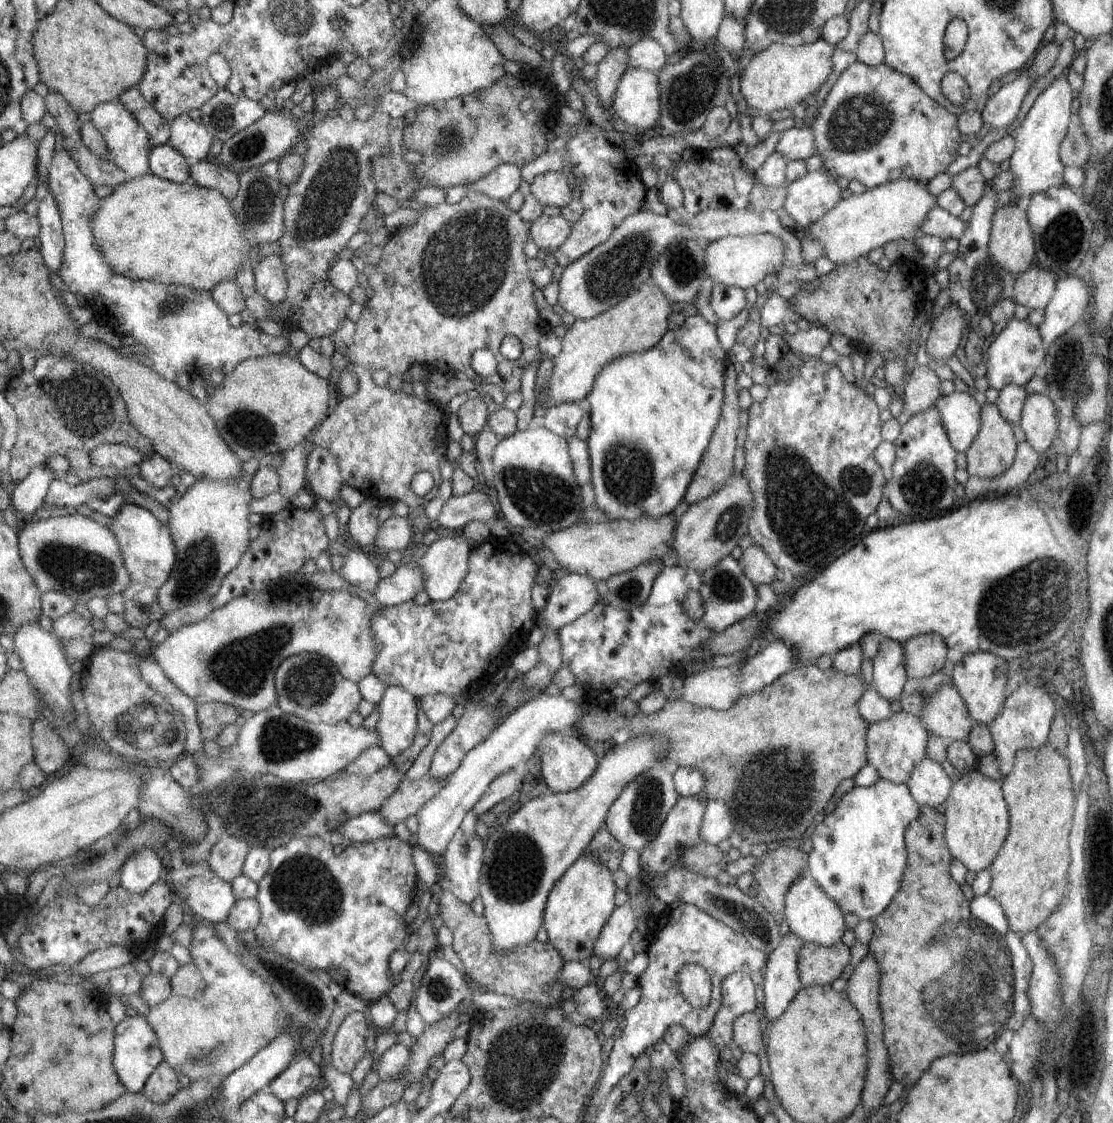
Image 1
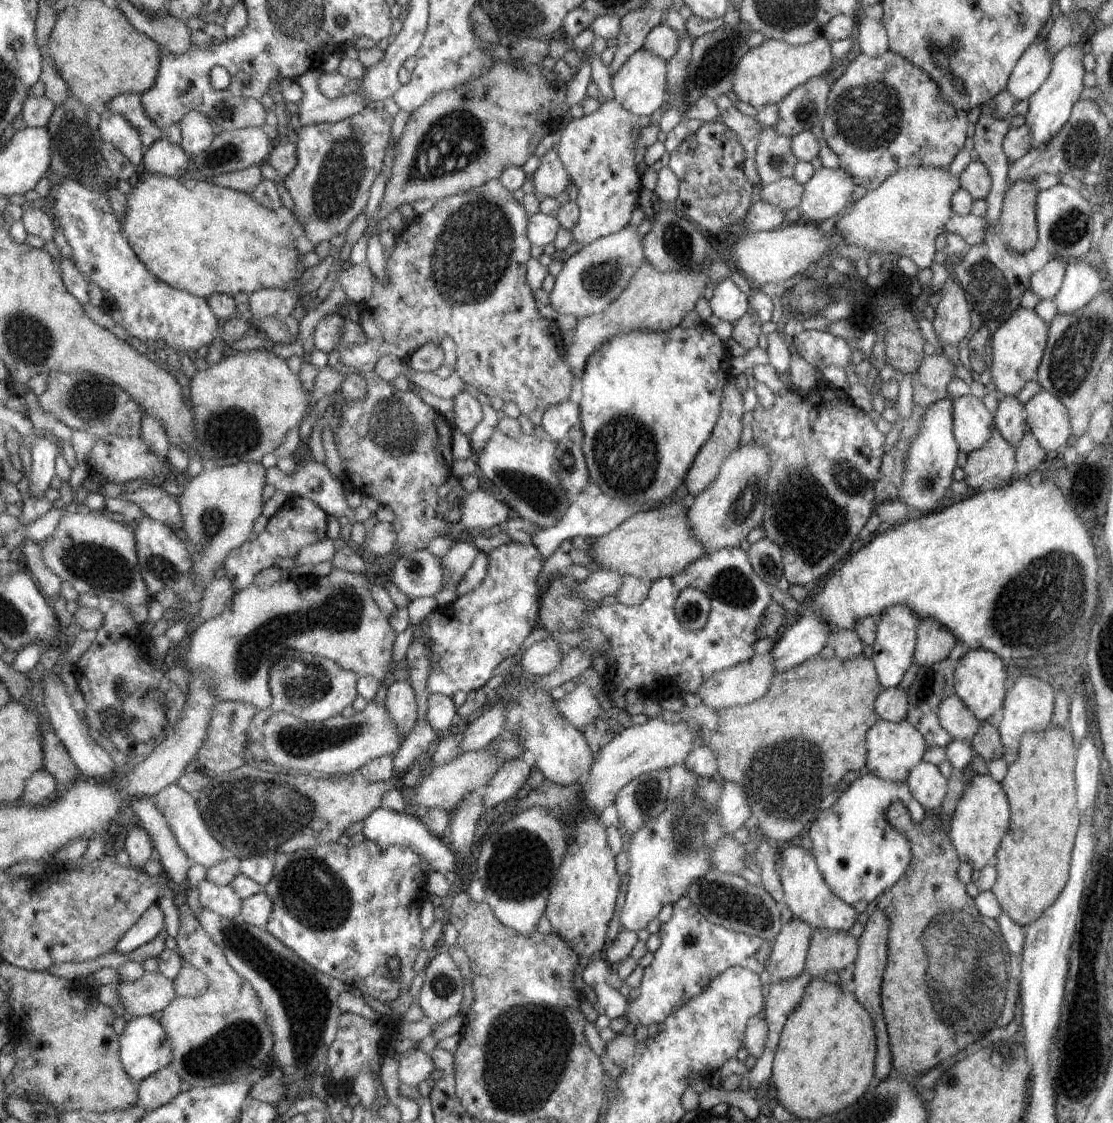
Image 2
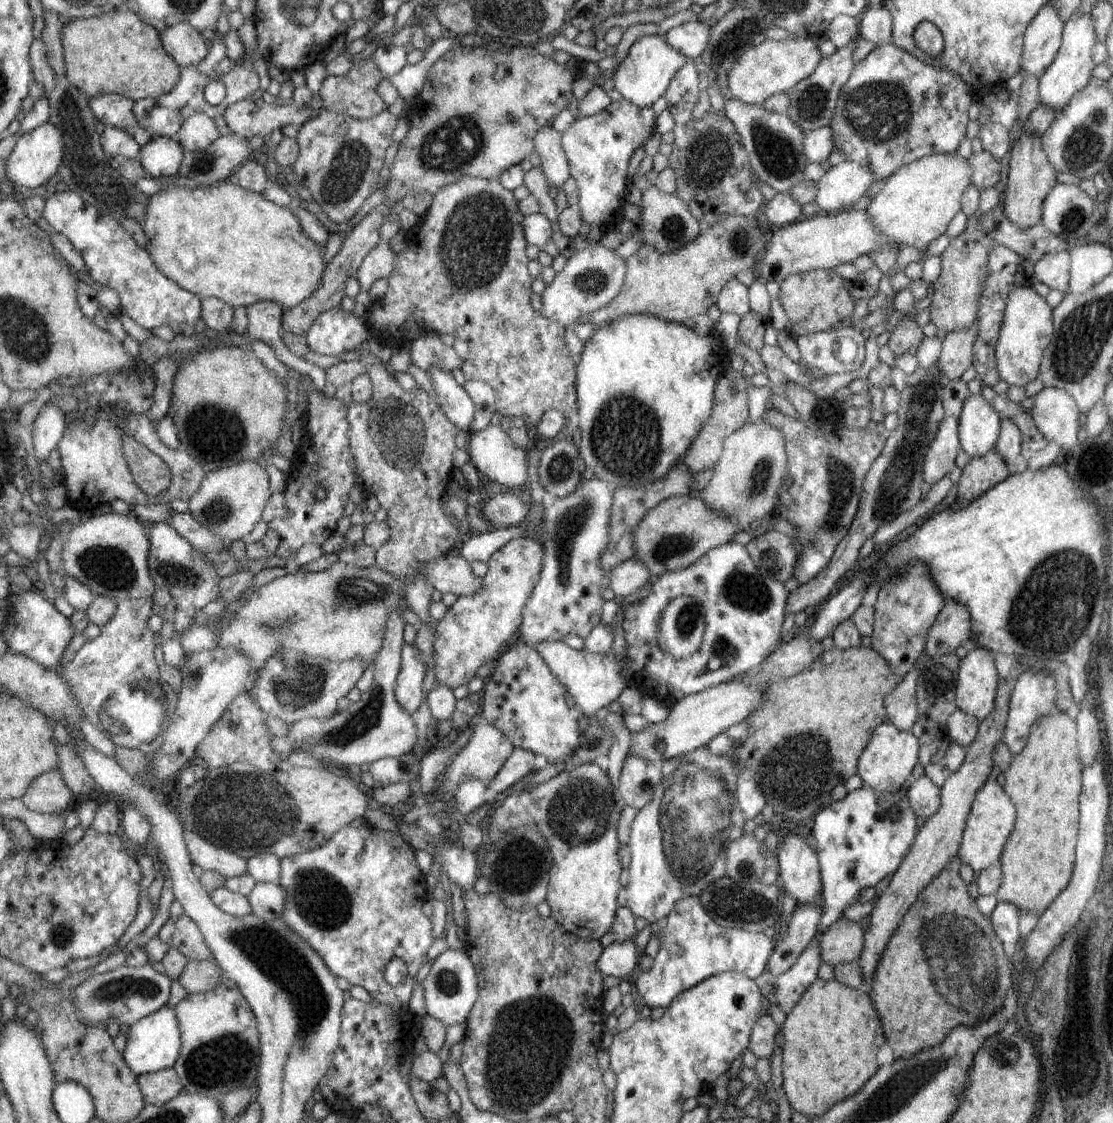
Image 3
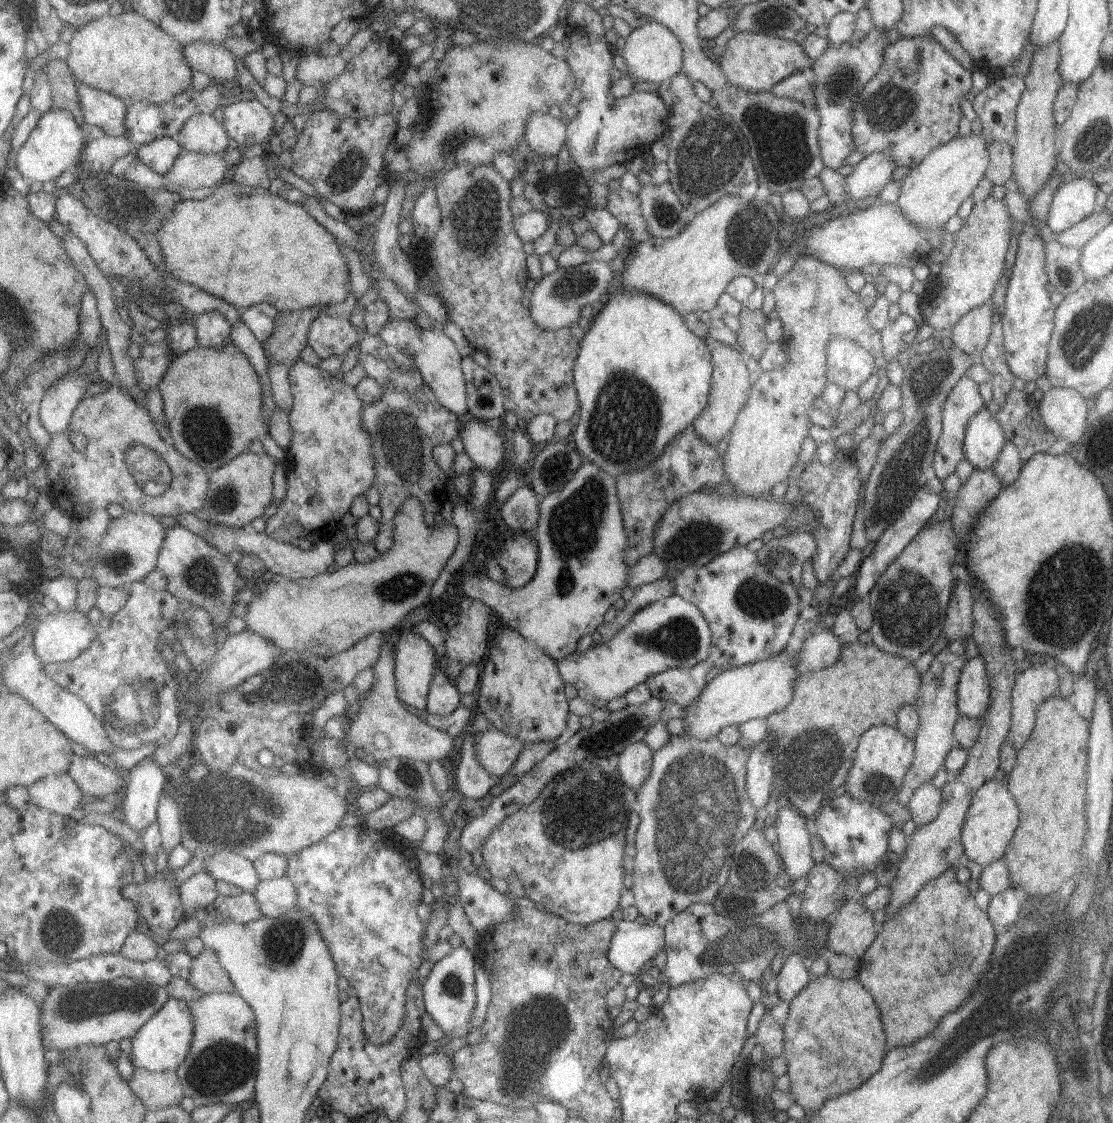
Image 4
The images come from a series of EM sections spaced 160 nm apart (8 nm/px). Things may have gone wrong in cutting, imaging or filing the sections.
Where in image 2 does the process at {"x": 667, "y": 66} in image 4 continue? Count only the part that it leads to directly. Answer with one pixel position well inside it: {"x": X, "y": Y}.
{"x": 640, "y": 84}

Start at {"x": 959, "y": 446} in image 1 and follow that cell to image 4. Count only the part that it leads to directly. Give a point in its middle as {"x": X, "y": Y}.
{"x": 984, "y": 440}

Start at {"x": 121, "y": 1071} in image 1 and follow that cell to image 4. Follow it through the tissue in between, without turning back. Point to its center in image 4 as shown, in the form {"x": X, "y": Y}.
{"x": 163, "y": 1044}

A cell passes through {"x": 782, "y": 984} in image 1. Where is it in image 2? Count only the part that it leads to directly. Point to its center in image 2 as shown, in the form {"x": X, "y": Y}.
{"x": 787, "y": 958}

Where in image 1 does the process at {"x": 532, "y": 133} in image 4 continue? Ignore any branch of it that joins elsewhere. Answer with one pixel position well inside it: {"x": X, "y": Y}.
{"x": 550, "y": 189}

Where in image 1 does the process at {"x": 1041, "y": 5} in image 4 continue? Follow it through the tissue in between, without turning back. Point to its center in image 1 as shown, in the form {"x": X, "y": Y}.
{"x": 1000, "y": 109}

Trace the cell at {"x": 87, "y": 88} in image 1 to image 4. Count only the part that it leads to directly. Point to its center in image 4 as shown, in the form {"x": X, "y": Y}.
{"x": 128, "y": 55}

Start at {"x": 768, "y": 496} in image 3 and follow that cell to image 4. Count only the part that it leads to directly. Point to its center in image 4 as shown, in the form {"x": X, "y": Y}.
{"x": 811, "y": 300}

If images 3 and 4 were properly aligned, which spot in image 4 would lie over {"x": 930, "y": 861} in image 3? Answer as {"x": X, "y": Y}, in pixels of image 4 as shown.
{"x": 930, "y": 861}

